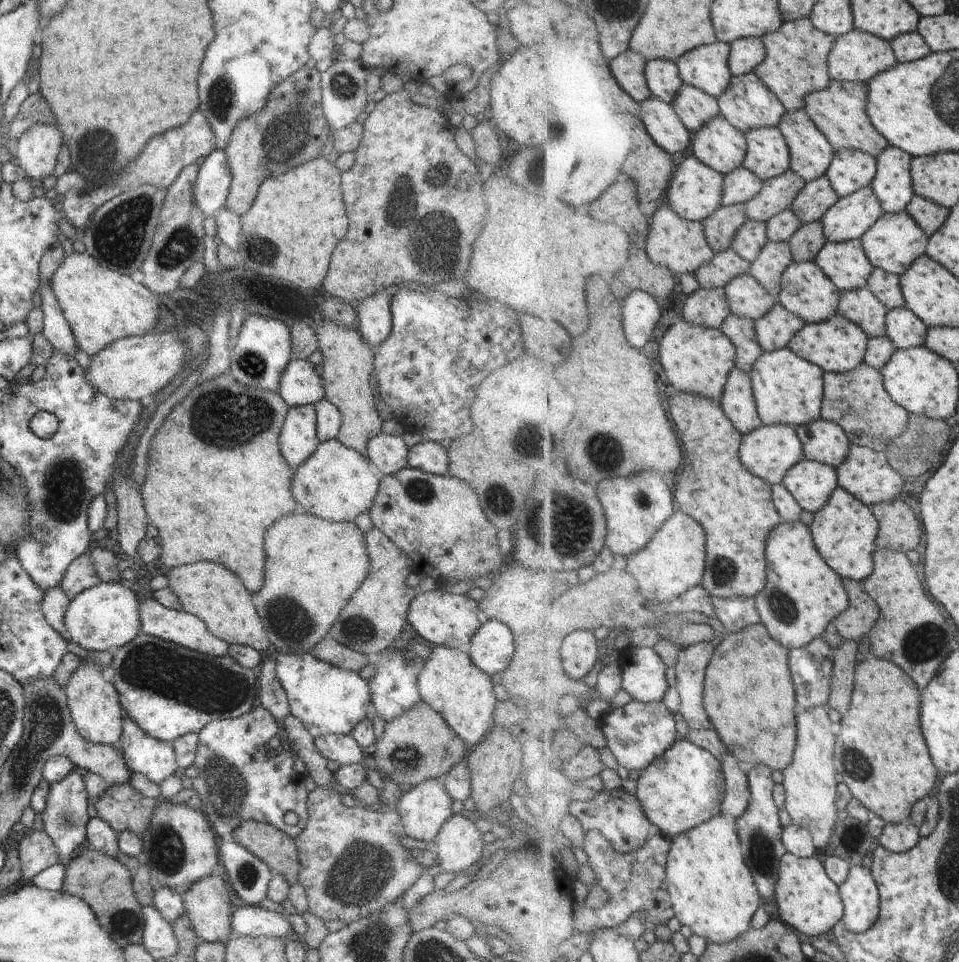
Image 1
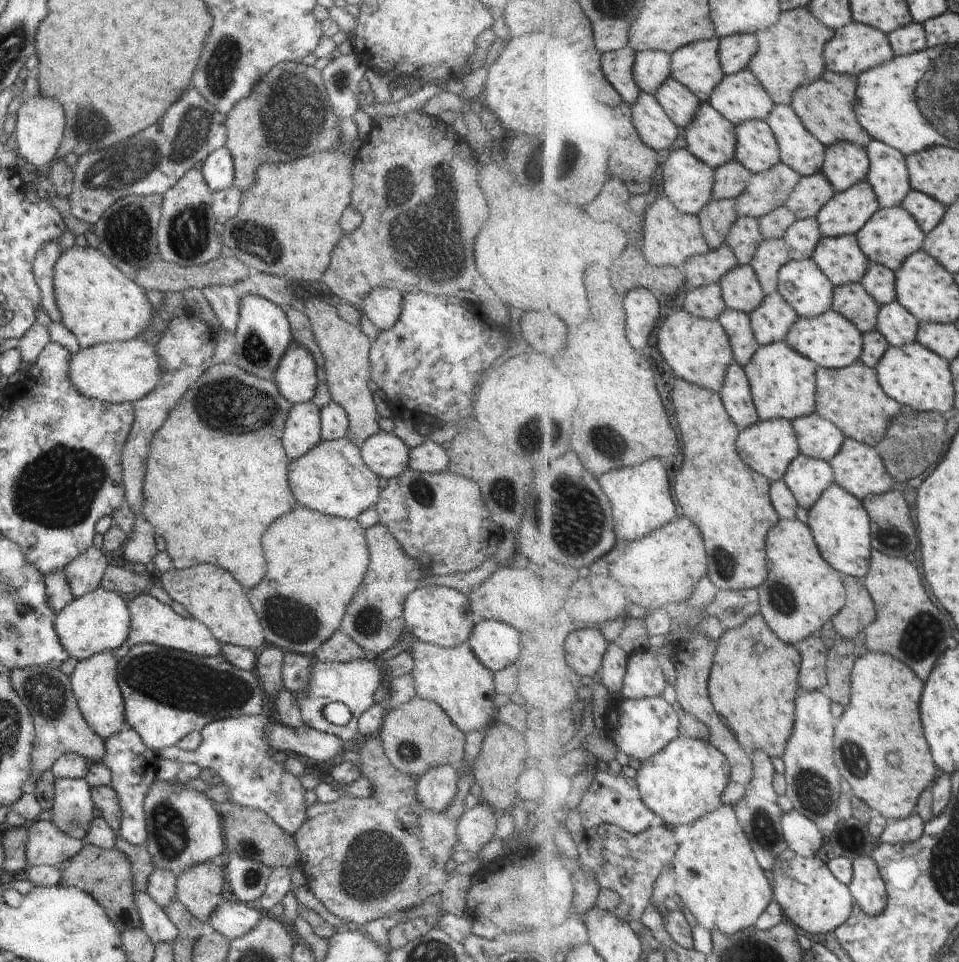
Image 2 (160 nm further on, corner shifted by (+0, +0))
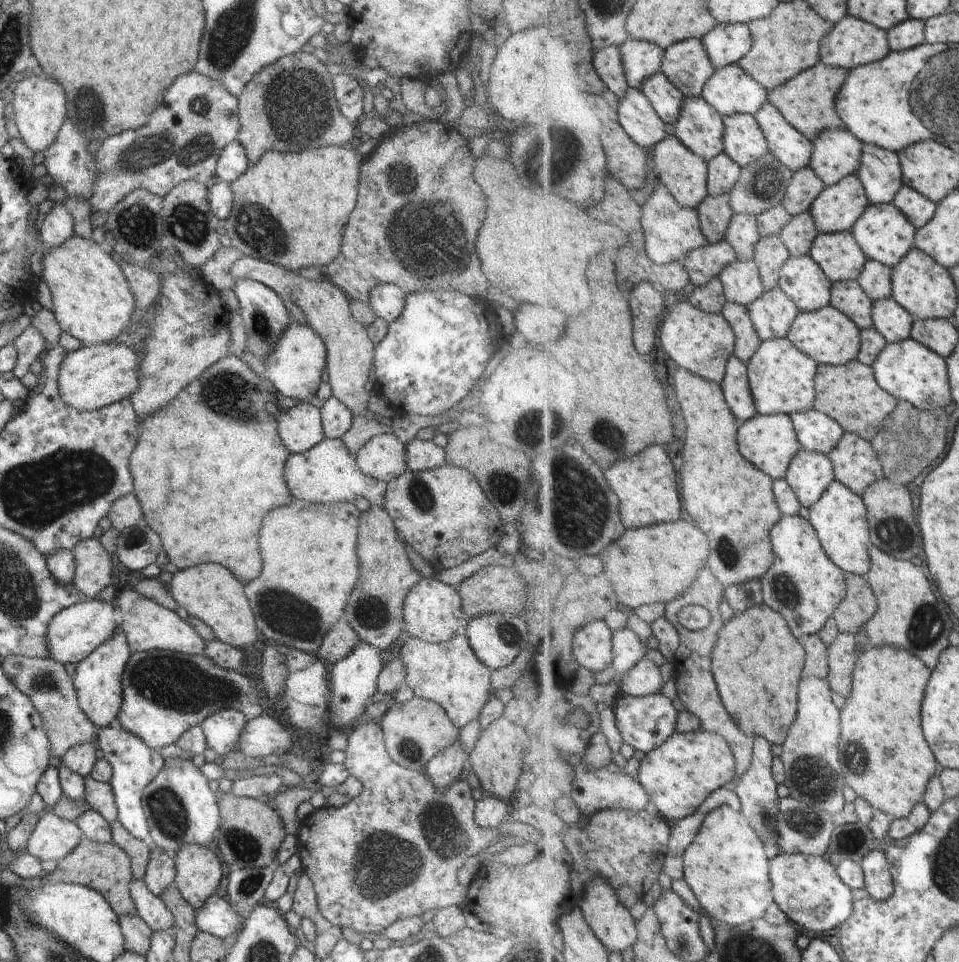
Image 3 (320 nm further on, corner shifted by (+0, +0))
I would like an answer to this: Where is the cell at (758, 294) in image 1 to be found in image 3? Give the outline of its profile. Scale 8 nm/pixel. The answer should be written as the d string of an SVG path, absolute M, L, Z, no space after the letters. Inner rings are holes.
M755 260L738 261L719 276L730 302L751 305L766 292L759 264Z

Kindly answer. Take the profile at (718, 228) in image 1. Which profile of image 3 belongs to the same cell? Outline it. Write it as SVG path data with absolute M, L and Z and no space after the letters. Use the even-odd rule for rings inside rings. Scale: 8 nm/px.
M733 193L725 195L710 194L698 208L704 234L711 243L716 244L727 240L731 222L736 214L731 203L732 197Z

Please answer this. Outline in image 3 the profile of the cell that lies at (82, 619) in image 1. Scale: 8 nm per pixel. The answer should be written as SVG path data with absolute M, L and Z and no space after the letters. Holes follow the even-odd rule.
M96 598L75 603L56 613L48 623L47 647L50 657L63 665L79 663L99 644L110 639L119 623L119 612L114 604Z

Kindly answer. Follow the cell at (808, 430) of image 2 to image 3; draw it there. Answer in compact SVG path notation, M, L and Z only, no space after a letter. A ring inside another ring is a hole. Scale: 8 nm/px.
M814 408L792 415L804 448L829 455L843 440L846 430L840 421Z

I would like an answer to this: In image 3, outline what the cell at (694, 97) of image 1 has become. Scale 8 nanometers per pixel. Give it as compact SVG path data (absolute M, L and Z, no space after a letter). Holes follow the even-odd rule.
M660 71L648 79L643 84L642 90L649 96L652 104L655 104L660 116L668 122L669 134L676 135L677 124L680 115L683 114L683 104L686 100L685 94L664 71Z

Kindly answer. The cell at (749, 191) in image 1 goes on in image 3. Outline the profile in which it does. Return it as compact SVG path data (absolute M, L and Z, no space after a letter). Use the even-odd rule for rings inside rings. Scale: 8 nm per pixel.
M726 151L709 162L709 191L712 195L732 193L743 176L743 168Z

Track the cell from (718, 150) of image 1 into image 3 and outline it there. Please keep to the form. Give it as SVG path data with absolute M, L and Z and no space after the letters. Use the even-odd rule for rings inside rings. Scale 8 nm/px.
M703 96L686 97L676 136L698 156L710 162L727 150L726 118Z

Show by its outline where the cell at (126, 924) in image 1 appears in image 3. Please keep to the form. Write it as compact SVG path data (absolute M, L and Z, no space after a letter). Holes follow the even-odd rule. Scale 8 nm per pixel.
M82 836L76 848L57 862L57 868L47 873L44 880L56 883L74 883L93 888L99 892L112 910L118 915L131 915L137 912L129 884L133 879L131 860L128 853L114 843L98 844Z

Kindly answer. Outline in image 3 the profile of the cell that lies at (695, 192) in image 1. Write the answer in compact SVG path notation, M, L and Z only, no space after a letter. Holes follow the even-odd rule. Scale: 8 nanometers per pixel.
M668 135L664 142L654 147L654 162L652 165L660 176L660 180L672 188L672 194L685 206L698 209L711 194L709 191L710 164L698 156L691 148L684 144L676 135Z

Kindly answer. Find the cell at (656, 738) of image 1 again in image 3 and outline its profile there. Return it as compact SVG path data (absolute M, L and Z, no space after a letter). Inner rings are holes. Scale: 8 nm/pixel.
M662 692L641 697L624 693L614 708L614 712L616 725L624 742L645 754L662 747L672 735L678 732L679 711L676 710L671 697Z

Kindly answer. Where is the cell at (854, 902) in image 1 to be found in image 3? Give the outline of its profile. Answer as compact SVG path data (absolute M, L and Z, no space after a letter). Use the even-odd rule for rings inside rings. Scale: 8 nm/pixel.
M874 851L862 862L867 876L867 889L878 900L888 900L894 896L895 877L892 874L891 859L886 851Z

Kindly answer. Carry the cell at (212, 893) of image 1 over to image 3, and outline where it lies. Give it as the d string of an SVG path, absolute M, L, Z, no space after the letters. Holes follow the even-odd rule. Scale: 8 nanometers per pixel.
M188 845L173 857L175 860L175 884L186 902L195 909L202 906L227 872L216 850L200 845Z

